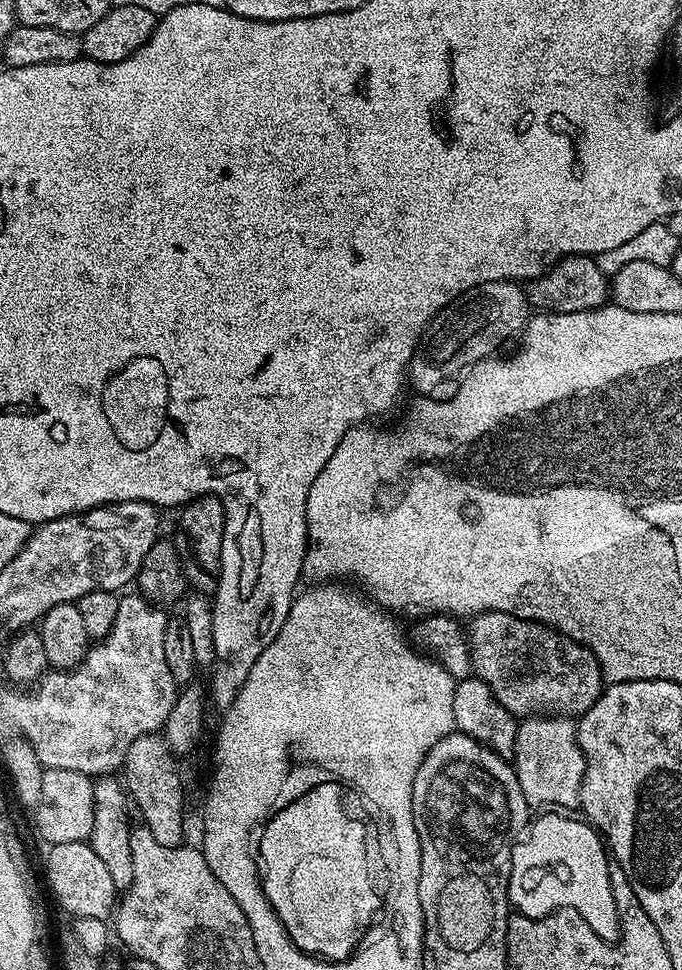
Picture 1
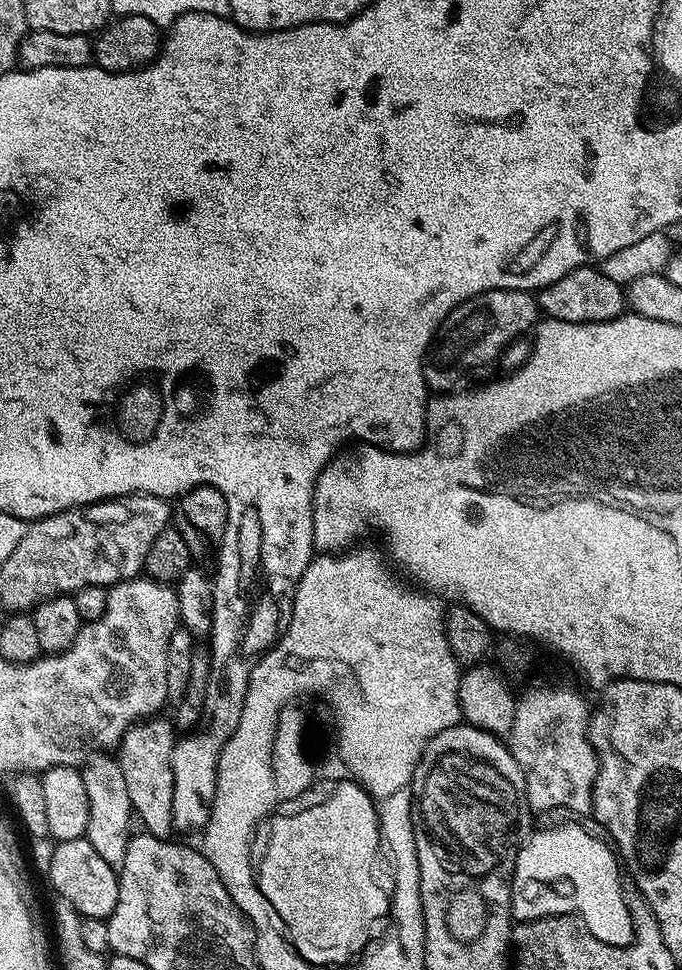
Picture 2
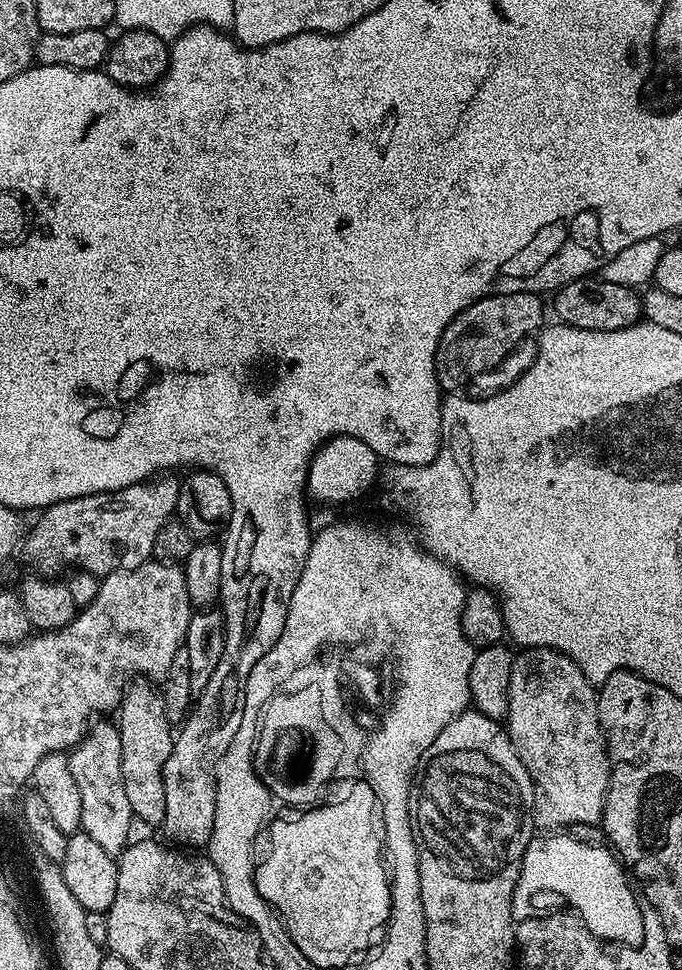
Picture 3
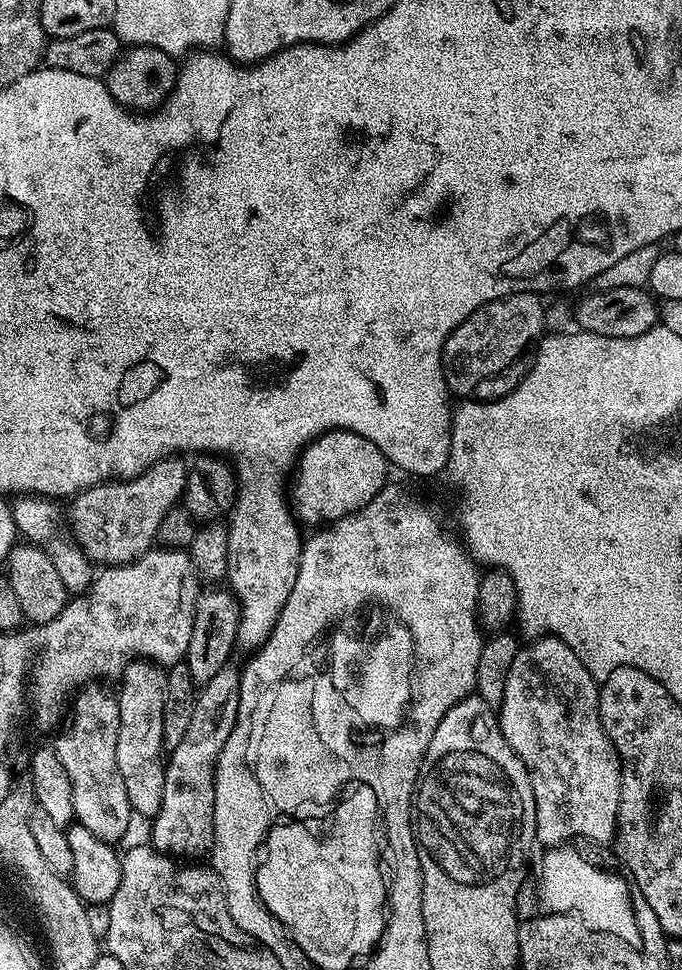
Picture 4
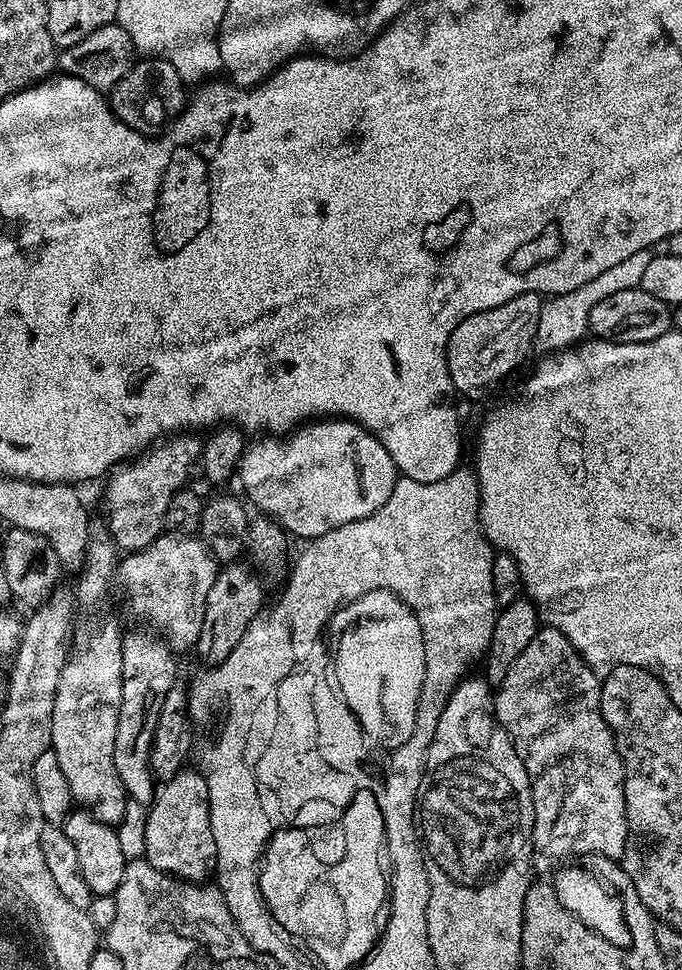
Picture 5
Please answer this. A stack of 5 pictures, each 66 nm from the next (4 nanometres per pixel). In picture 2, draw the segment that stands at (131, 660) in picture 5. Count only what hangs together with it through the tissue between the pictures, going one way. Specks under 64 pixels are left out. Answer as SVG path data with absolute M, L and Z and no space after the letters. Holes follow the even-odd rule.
M149 718L133 724L128 733L120 739L118 759L122 766L122 775L126 778L126 790L130 793L135 819L144 823L143 831L147 835L166 840L174 832L172 751L178 739L178 732L171 719L160 719Z

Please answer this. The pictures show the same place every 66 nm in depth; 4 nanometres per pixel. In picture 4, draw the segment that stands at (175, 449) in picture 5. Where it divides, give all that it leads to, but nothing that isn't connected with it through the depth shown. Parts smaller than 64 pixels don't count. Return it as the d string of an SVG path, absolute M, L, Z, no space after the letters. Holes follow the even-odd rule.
M183 459L159 460L131 480L109 480L71 497L70 532L93 565L129 564L146 555L157 543L162 518L177 507L184 494L189 465L180 460Z

